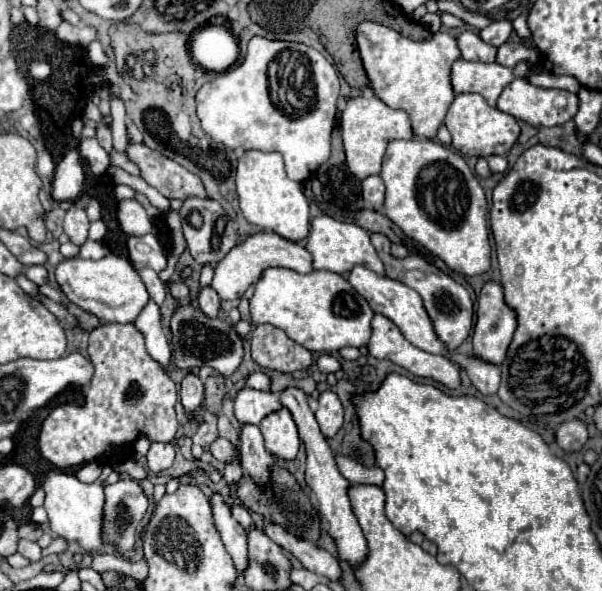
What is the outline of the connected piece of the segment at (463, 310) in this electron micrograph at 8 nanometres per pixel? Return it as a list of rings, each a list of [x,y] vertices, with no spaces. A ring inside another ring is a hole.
[[[373,233],[371,235],[371,243],[373,247],[377,249],[381,261],[385,263],[385,271],[387,271],[387,277],[395,279],[395,281],[401,281],[403,285],[415,289],[423,303],[425,303],[425,309],[435,325],[435,331],[439,335],[439,339],[449,347],[449,349],[457,349],[471,333],[471,327],[473,327],[473,301],[471,301],[471,295],[465,287],[461,287],[459,283],[455,283],[449,275],[441,273],[437,267],[429,265],[423,257],[419,255],[409,255],[405,259],[395,259],[389,255],[389,249],[391,249],[391,241],[385,237],[385,235],[379,235],[379,233]]]

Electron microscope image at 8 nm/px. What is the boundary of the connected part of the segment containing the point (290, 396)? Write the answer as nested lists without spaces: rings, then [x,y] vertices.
[[[285,389],[281,393],[281,403],[291,411],[297,427],[299,427],[299,437],[305,443],[307,449],[307,469],[305,469],[305,483],[309,485],[309,489],[313,491],[317,503],[319,503],[319,515],[325,517],[329,521],[329,535],[335,541],[337,547],[337,557],[341,561],[345,561],[351,569],[357,569],[369,555],[369,547],[367,547],[367,539],[359,527],[357,517],[353,515],[351,503],[349,503],[349,487],[351,483],[339,473],[337,465],[335,465],[335,457],[329,449],[327,439],[323,437],[323,433],[319,431],[317,419],[313,415],[313,411],[307,405],[307,395],[301,389]]]

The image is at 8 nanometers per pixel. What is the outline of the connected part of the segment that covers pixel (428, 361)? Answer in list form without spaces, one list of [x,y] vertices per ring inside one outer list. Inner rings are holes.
[[[375,315],[375,317],[373,317],[373,335],[371,335],[371,339],[369,339],[367,349],[369,349],[369,355],[371,355],[371,357],[389,359],[389,361],[393,361],[393,363],[405,367],[407,371],[411,371],[411,373],[417,375],[417,377],[429,377],[429,379],[433,379],[433,381],[443,383],[443,385],[449,387],[449,389],[457,389],[457,387],[461,385],[459,369],[457,369],[451,361],[447,361],[445,357],[437,357],[437,355],[425,353],[423,349],[417,349],[415,345],[411,345],[411,343],[405,339],[405,335],[399,331],[399,327],[397,327],[393,321],[389,321],[387,317],[383,317],[383,315]]]

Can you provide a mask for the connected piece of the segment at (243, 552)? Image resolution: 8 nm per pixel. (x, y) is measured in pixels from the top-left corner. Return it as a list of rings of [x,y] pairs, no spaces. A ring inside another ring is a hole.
[[[219,493],[211,497],[211,509],[213,509],[213,519],[217,525],[217,531],[221,533],[221,539],[225,543],[225,549],[229,551],[235,569],[243,573],[249,567],[249,555],[247,555],[247,531],[231,517],[229,507],[221,499]]]

